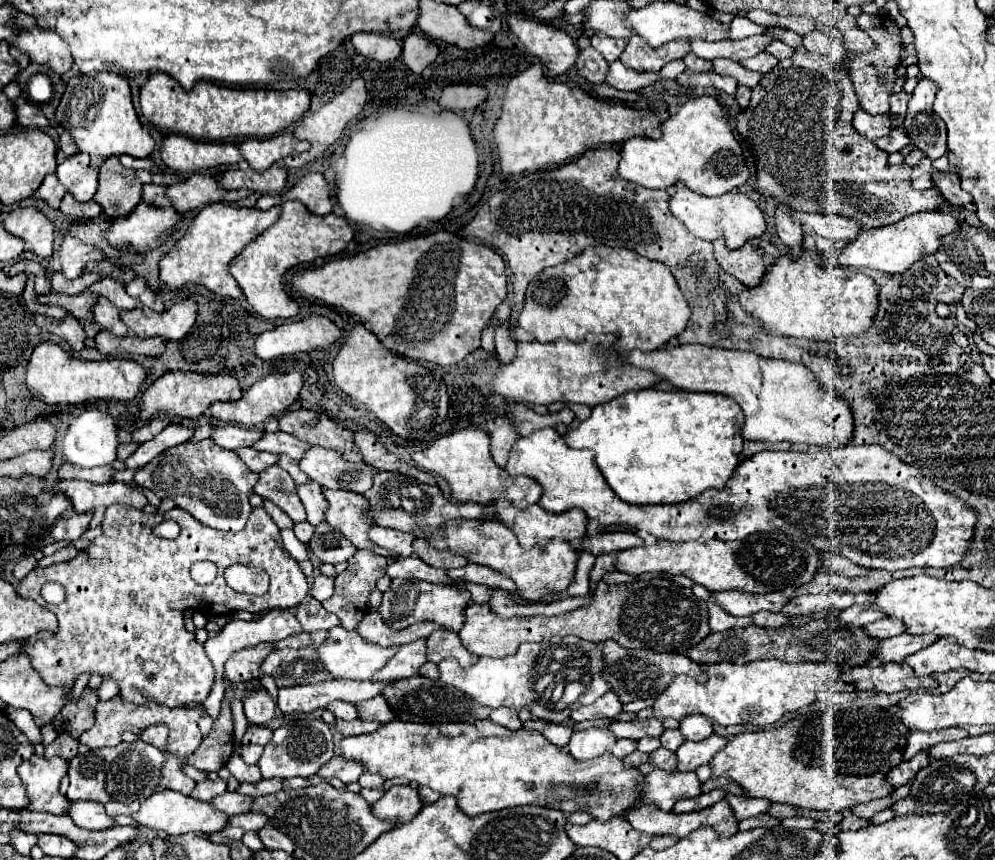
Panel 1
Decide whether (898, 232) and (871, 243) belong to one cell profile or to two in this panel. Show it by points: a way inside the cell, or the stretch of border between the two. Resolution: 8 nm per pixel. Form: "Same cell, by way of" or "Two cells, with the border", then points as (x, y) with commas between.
Same cell, by way of (884, 237)

